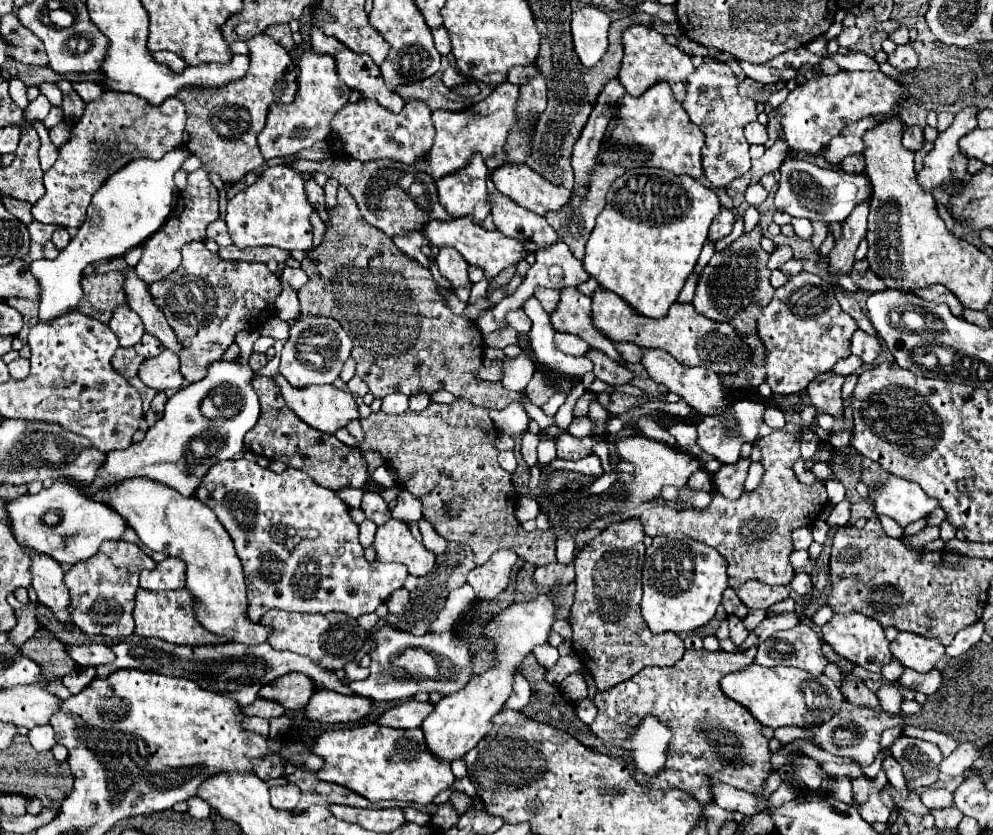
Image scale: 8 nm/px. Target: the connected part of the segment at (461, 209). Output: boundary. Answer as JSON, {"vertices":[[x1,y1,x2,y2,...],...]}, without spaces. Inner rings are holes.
{"vertices":[[481,155,473,157,469,167,461,169,461,173,453,173,453,177,435,181,439,203,451,217,471,215,477,223,481,223,491,211,487,175,489,171]]}

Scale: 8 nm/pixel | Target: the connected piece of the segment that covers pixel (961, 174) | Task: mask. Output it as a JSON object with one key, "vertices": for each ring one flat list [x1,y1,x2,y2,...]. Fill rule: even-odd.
{"vertices":[[969,107,955,115,955,121,949,129,939,133,935,147,925,157,925,167,917,175,917,183,923,191,933,191,941,185,961,183,967,175,967,159,961,157,957,141,977,127,977,109]]}

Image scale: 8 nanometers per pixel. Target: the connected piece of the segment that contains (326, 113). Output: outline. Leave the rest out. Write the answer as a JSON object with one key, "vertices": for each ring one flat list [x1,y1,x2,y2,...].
{"vertices":[[305,53,299,59,299,89,295,101,289,105,271,105,267,123,259,133,259,147,265,159,273,157,291,157,303,149,309,149,313,143,323,141,331,131,331,121,337,111,349,103,351,89,339,79,333,57]]}

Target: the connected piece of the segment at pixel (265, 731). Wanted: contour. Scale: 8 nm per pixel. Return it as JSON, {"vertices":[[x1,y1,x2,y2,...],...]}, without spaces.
{"vertices":[[247,718,245,719,245,725,249,725,249,729,253,729,253,731,259,731,263,737,269,738,269,720,264,718]]}

